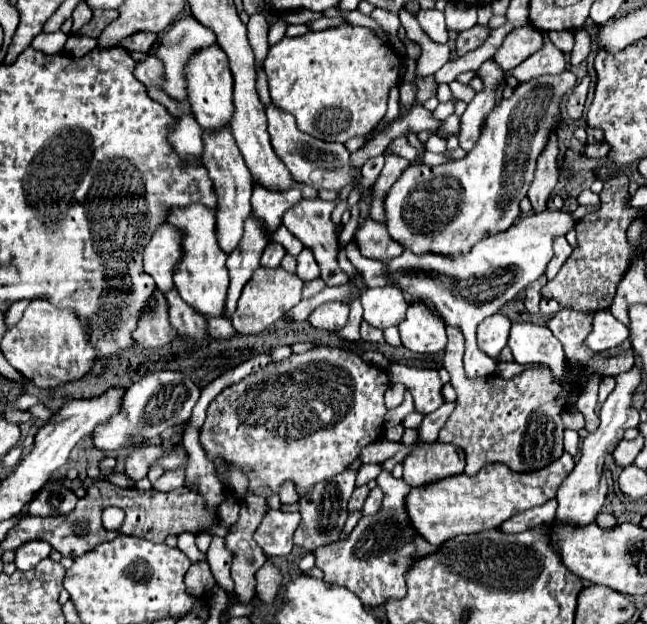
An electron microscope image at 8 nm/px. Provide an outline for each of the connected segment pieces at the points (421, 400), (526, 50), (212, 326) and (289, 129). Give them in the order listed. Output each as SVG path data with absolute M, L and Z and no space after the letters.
M392 364L388 368L388 374L390 374L390 382L400 382L410 390L410 394L414 398L416 412L430 414L442 406L444 398L440 394L442 382L440 382L438 370Z
M530 24L518 26L506 34L502 46L494 54L494 60L498 62L498 66L502 66L504 72L510 72L530 54L534 54L540 46L542 46L542 32L538 32Z
M208 318L208 332L214 340L230 340L236 336L228 318Z
M274 104L268 106L266 116L268 116L268 134L270 134L270 140L272 140L274 152L284 162L284 166L290 170L290 176L294 178L294 182L308 184L314 190L340 192L346 186L352 186L354 190L360 190L362 172L360 172L360 168L352 166L350 152L344 144L322 142L322 140L310 138L310 134L304 134L304 132L298 130L296 120L294 120L292 114L278 110Z

